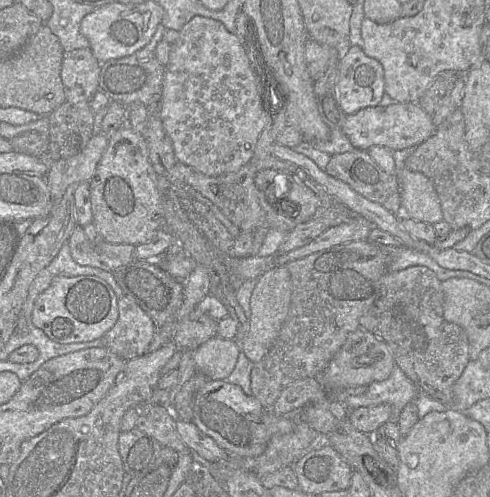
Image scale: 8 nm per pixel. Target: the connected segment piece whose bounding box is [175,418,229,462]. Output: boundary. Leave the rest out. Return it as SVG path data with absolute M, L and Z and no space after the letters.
M176 418L175 426L184 444L202 459L215 462L229 455L210 436L203 433L194 423Z

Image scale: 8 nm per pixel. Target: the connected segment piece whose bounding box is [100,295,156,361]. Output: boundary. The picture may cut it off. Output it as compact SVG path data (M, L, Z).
M126 295L117 299L118 319L100 339L102 347L125 361L145 355L156 327L150 316Z

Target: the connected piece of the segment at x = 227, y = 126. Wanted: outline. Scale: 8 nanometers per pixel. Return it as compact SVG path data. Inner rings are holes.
M194 16L179 30L179 38L164 66L162 97L158 115L173 145L178 162L206 176L238 171L254 156L258 138L267 124L268 111L262 95L266 87L258 86L248 55L237 38L212 18Z

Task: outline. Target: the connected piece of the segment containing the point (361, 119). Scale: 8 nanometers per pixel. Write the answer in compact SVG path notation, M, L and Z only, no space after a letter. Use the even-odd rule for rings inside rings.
M418 103L366 107L346 116L341 131L356 149L368 150L372 146L386 147L391 151L416 147L436 130L432 116Z

